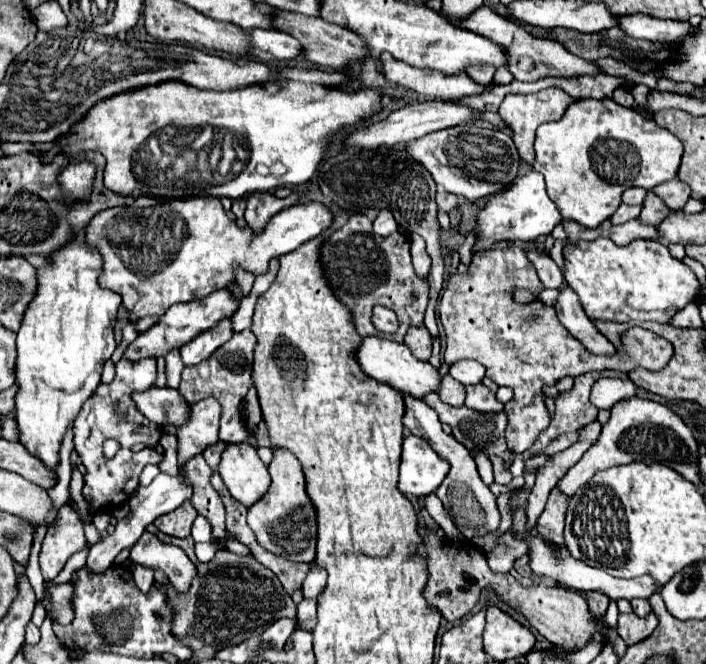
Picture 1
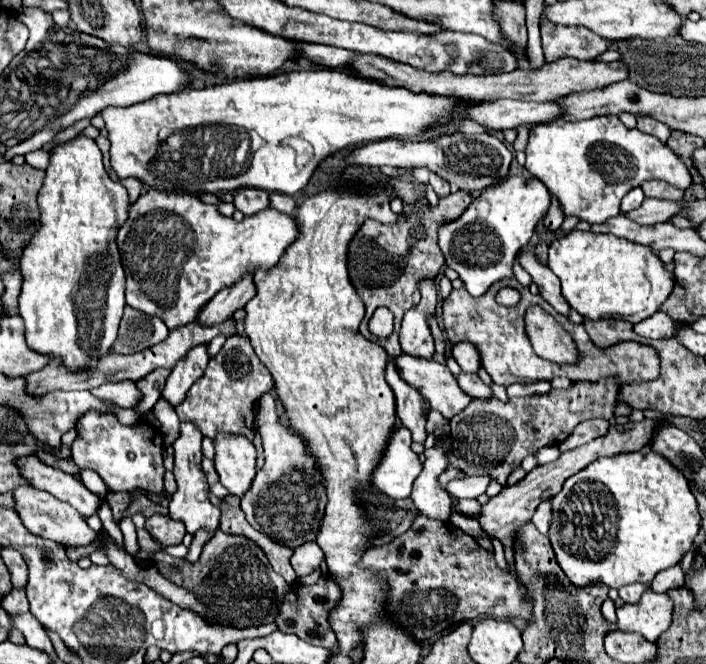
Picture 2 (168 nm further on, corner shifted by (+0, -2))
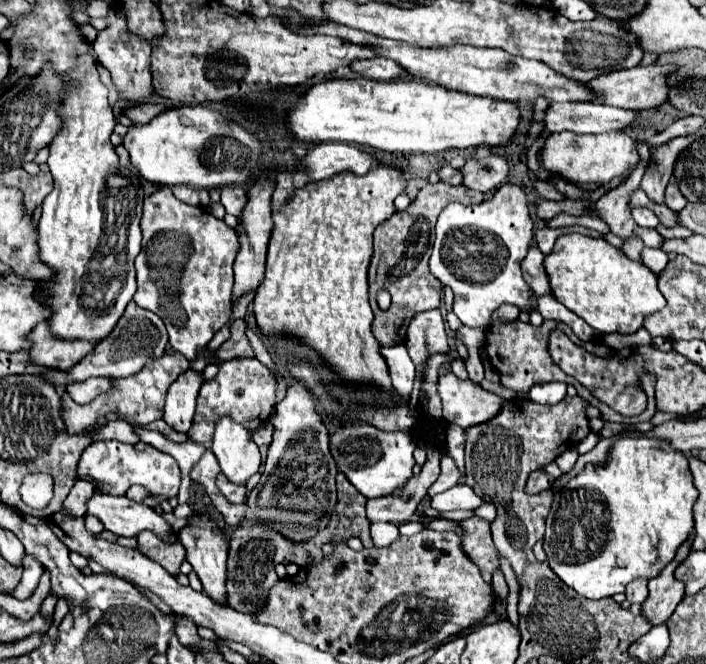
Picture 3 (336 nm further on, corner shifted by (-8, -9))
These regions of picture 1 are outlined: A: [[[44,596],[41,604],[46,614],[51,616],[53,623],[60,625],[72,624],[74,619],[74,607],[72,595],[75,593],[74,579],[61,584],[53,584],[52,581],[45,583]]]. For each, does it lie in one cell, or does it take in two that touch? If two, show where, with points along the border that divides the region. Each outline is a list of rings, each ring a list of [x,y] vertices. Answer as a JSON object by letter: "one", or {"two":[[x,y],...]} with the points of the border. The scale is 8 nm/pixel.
{"A":"one"}

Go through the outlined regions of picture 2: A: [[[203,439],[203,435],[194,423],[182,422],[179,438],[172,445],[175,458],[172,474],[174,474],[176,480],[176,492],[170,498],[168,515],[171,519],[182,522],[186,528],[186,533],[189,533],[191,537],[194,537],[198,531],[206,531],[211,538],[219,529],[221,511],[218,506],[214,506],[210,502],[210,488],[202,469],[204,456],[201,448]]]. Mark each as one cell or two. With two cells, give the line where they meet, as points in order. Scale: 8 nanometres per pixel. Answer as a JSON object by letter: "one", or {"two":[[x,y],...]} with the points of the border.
{"A":"one"}

